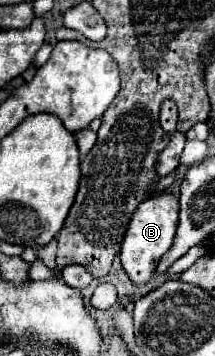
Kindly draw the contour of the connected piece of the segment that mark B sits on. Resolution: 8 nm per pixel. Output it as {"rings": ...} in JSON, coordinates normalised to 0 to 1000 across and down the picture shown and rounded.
{"rings":[[[753,537],[753,542],[679,559],[679,570],[651,570],[642,593],[623,598],[623,615],[605,621],[605,638],[586,649],[586,671],[558,699],[567,750],[623,801],[698,795],[707,772],[726,767],[735,733],[800,694],[819,638],[828,638],[828,559],[791,537]]]}

